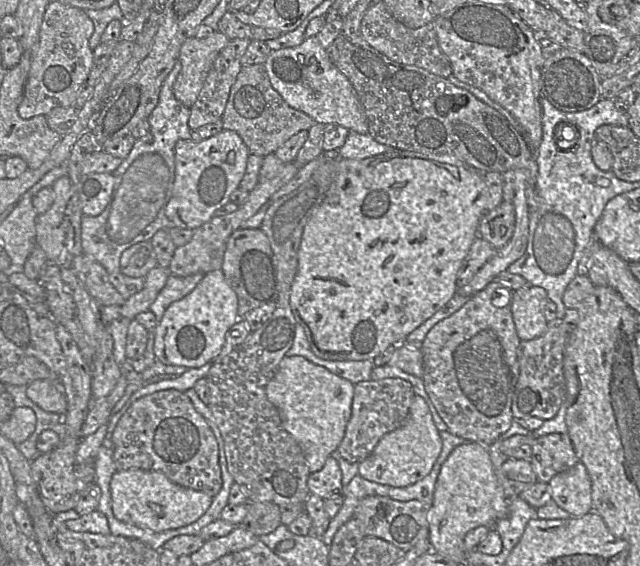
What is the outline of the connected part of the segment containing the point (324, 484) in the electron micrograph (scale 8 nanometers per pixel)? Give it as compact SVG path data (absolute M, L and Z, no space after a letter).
M328 457L321 470L310 473L307 487L311 494L323 500L342 495L342 472L337 461Z

